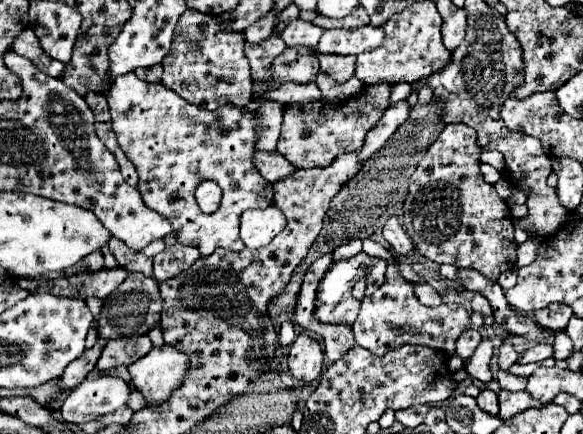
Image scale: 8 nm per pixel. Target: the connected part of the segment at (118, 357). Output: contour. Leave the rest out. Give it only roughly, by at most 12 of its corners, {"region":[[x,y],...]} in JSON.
{"region":[[147,335],[109,339],[97,369],[131,365],[151,349]]}

